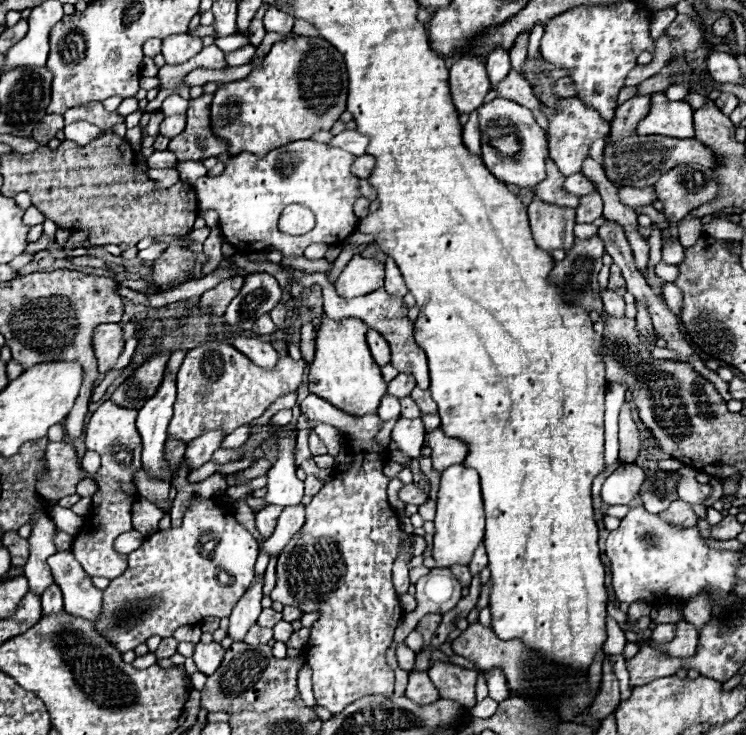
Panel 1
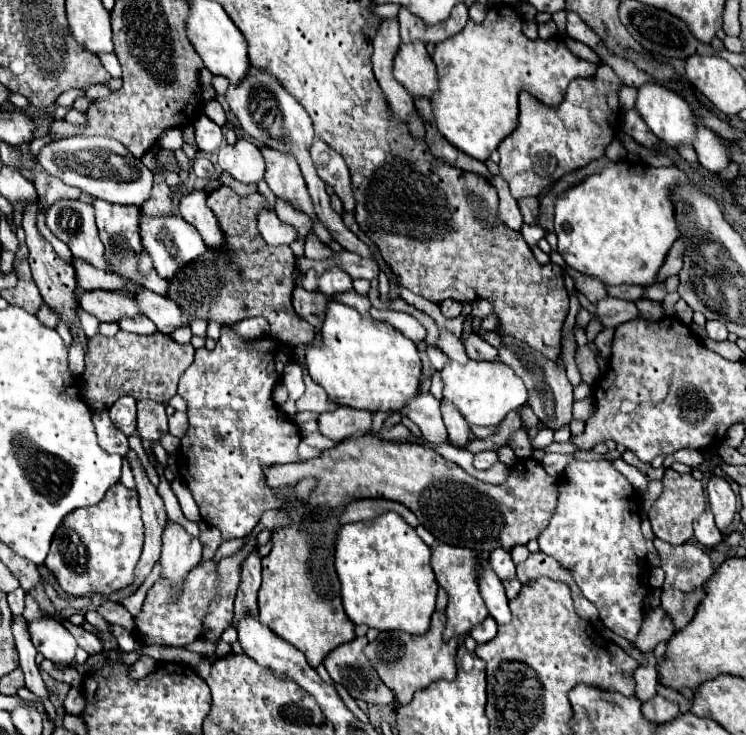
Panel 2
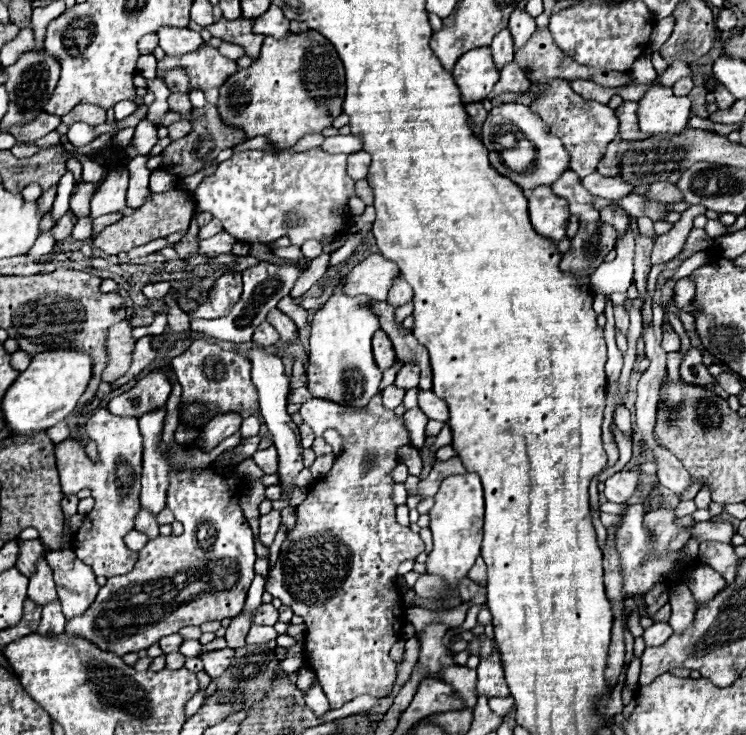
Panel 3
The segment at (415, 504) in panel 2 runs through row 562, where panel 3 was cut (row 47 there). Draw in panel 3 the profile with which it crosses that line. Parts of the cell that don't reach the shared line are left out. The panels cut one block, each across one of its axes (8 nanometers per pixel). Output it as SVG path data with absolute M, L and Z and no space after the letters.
M308 30L302 34L290 34L282 40L264 38L260 58L254 60L248 70L238 70L224 82L224 86L220 86L218 112L224 124L244 130L246 138L266 136L276 148L290 148L300 138L318 134L324 128L332 126L332 120L342 114L344 92L344 68L334 46L316 30Z

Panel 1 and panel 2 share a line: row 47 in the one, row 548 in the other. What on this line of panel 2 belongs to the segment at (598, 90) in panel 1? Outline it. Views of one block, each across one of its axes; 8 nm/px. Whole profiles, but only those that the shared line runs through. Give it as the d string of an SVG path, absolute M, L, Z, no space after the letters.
M574 460L558 480L558 506L548 528L538 536L540 550L572 572L582 594L596 604L606 628L634 642L644 620L646 592L650 592L646 556L654 550L640 530L638 494L608 460Z

